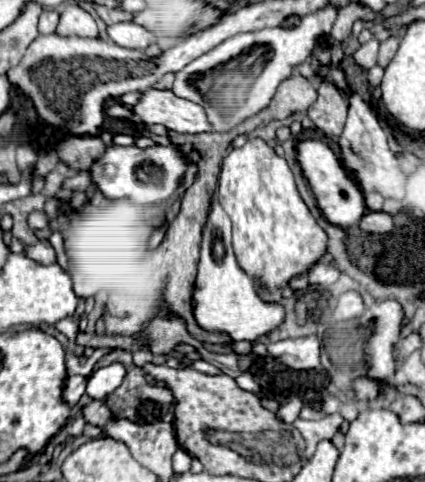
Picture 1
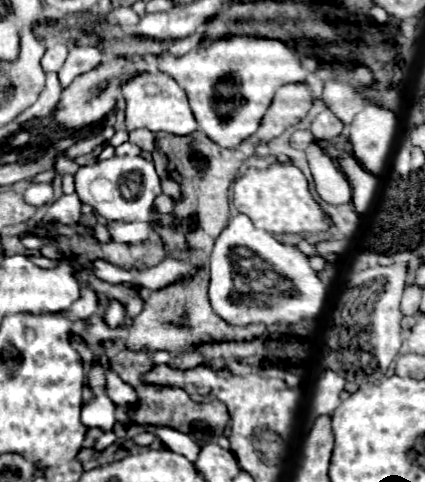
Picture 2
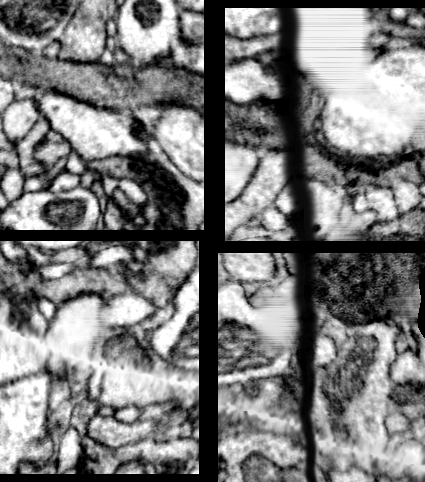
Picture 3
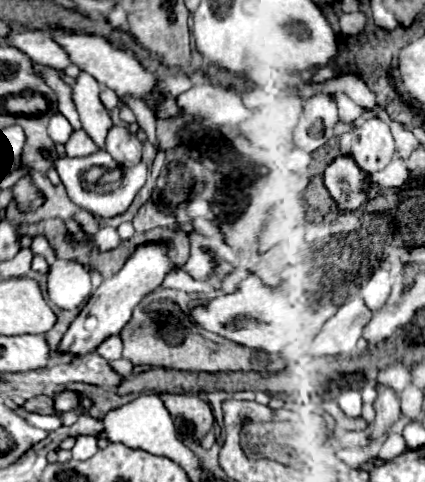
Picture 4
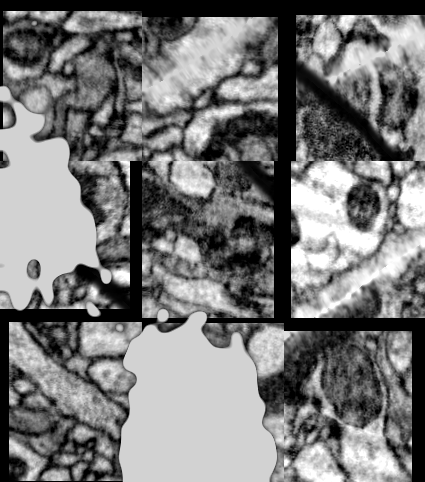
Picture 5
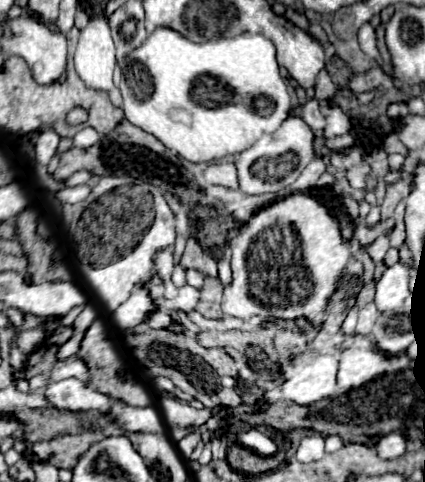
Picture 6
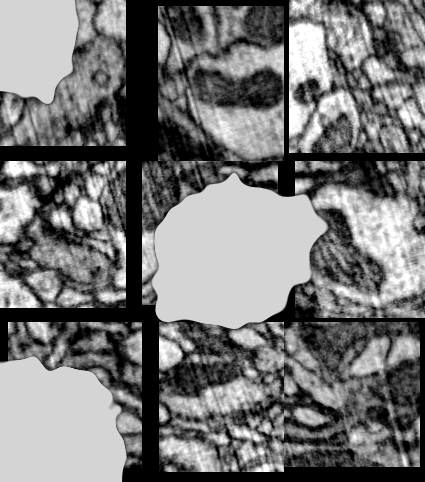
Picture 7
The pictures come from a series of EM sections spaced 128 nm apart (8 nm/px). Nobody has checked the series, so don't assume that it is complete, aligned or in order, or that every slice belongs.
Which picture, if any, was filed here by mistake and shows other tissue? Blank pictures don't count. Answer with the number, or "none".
none

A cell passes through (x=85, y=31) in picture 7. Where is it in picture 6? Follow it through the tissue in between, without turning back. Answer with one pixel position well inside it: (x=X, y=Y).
(x=48, y=55)

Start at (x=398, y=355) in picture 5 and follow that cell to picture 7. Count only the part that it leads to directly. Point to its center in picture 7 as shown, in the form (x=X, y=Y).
(x=87, y=214)

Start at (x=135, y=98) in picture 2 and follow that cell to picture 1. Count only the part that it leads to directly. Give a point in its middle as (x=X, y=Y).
(x=182, y=116)

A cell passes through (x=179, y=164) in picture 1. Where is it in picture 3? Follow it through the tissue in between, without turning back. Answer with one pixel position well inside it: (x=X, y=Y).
(x=64, y=219)

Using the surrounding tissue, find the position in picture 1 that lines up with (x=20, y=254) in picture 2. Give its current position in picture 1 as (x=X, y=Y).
(x=18, y=247)

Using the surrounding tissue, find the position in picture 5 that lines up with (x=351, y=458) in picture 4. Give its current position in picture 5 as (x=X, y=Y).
(x=193, y=304)

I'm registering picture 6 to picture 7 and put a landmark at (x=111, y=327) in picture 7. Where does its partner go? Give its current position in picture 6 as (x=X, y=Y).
(x=88, y=335)

